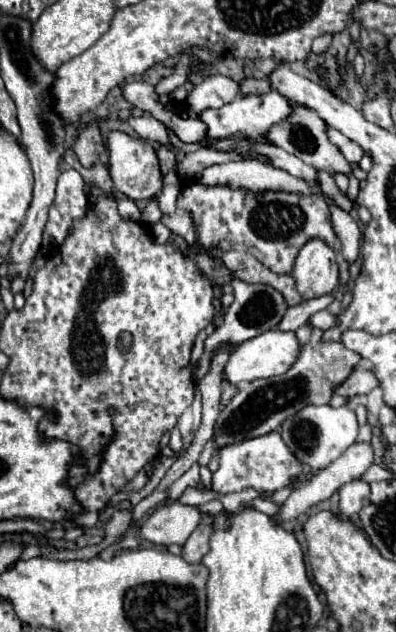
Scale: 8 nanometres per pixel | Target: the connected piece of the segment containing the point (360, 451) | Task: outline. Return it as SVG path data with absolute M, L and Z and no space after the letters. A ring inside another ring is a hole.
M353 443L339 459L329 463L325 469L315 473L309 481L305 481L297 489L293 489L289 499L283 505L279 505L279 511L275 515L271 515L271 519L277 521L277 523L287 523L287 521L297 519L299 515L307 513L309 507L313 507L315 503L329 499L341 485L345 485L345 483L349 483L353 479L359 479L371 467L371 463L373 463L373 447L371 447L371 443Z

